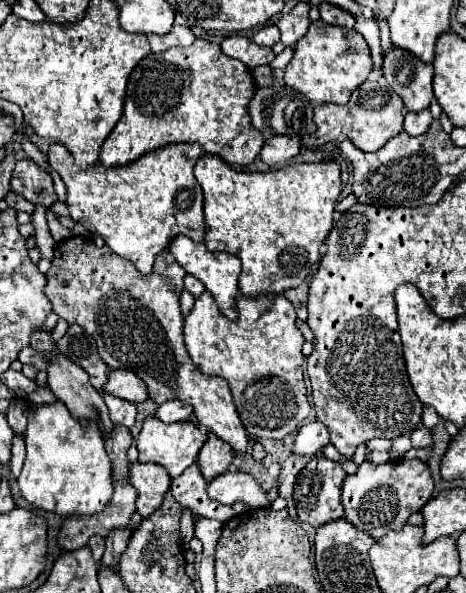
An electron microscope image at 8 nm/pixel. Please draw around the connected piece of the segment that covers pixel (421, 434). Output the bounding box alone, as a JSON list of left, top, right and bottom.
[410,425,432,449]

